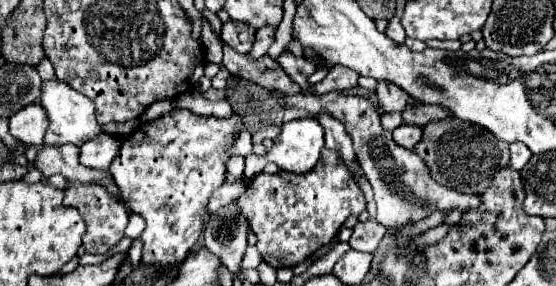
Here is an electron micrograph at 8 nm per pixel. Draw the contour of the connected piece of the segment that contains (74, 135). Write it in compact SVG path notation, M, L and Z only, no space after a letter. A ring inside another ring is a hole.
M47 80L41 84L41 96L39 96L39 104L45 108L47 118L49 118L49 126L43 138L43 144L38 146L30 146L25 151L24 156L30 164L35 160L37 154L44 146L61 146L61 144L75 144L81 146L85 140L91 140L97 134L103 134L101 126L95 120L95 104L93 100L89 100L87 96L83 96L81 92L77 92L75 88L71 88L67 82L63 80Z

